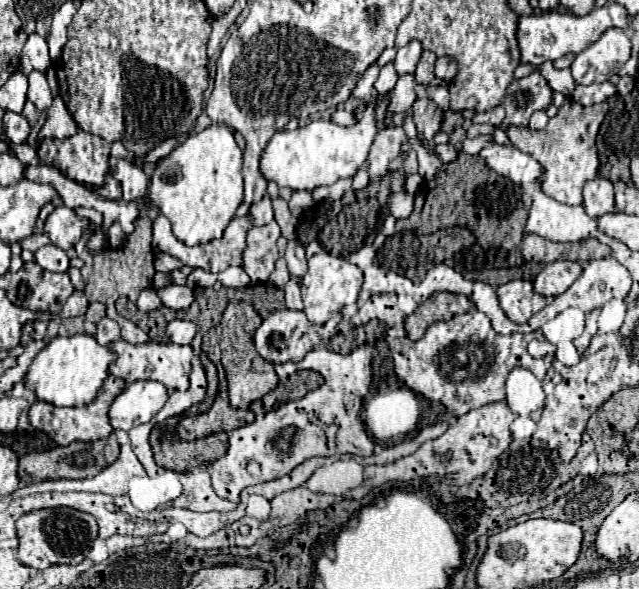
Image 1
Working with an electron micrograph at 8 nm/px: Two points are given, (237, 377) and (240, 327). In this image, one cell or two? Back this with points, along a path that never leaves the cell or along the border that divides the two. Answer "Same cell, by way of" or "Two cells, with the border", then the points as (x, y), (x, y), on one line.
Same cell, by way of (246, 353)

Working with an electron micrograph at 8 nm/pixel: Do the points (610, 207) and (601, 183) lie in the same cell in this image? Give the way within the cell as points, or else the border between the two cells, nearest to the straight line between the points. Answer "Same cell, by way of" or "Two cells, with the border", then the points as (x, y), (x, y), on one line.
Same cell, by way of (602, 195)

